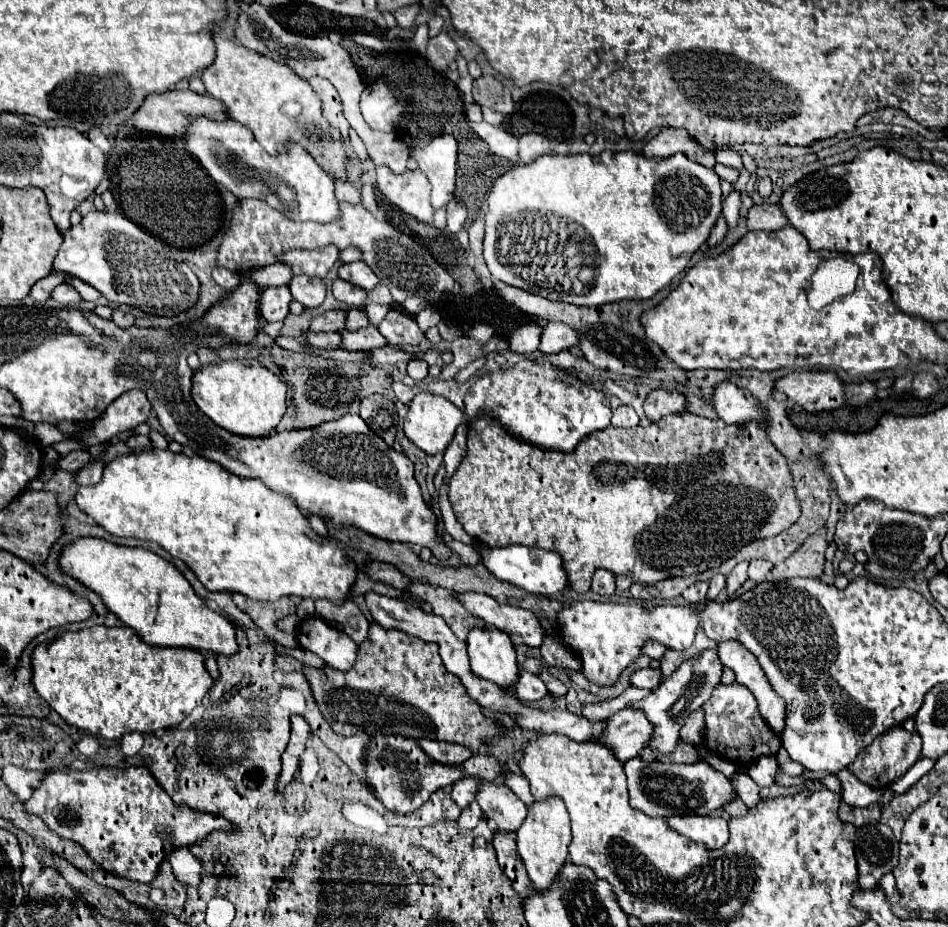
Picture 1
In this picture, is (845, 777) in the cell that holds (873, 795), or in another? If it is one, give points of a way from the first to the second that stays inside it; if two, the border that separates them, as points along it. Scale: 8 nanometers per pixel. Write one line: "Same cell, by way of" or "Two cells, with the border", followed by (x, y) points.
Same cell, by way of (853, 781)

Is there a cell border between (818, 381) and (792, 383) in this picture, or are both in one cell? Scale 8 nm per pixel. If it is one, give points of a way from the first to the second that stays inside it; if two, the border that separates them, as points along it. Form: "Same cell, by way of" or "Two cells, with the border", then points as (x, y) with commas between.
Same cell, by way of (817, 389), (809, 394)

